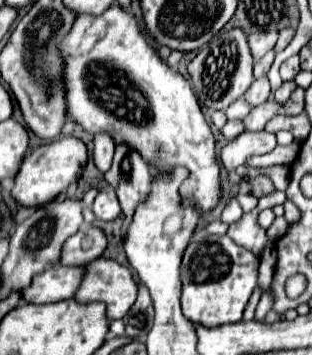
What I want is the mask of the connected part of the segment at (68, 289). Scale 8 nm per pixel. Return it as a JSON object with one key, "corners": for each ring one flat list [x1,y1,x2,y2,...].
{"corners":[[47,267,41,275,35,275,31,287,21,291,27,303,57,303,63,299,73,299,77,285,81,283,83,267]]}

